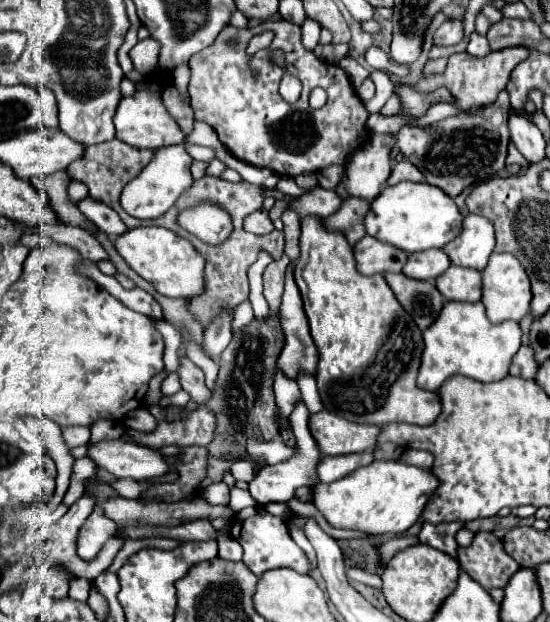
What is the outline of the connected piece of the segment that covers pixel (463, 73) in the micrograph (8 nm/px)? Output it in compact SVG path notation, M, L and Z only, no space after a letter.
M508 47L502 51L492 51L486 57L474 57L464 53L454 53L448 57L446 69L444 73L436 73L436 75L428 75L428 77L420 80L418 90L422 92L430 92L438 87L448 87L452 89L452 93L456 95L456 99L460 99L460 103L456 103L460 109L476 109L476 107L486 107L490 103L496 101L498 93L506 87L512 69L524 61L528 57L528 49L526 47Z

